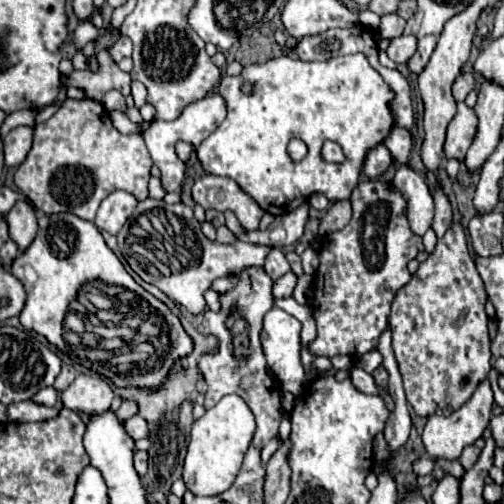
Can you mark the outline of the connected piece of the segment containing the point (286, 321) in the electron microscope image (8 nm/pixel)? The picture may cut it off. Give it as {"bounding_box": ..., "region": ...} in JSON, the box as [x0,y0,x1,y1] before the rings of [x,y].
{"bounding_box":[260,306,306,396],"region":[[[272,306],[266,312],[266,316],[264,316],[264,328],[260,332],[260,342],[262,342],[262,350],[266,354],[266,362],[268,362],[270,372],[282,384],[282,390],[292,392],[294,396],[302,394],[302,390],[304,390],[304,376],[306,376],[304,366],[300,362],[300,350],[302,350],[300,328],[302,328],[302,324],[294,316],[290,316],[288,312],[280,310],[278,306]]]}

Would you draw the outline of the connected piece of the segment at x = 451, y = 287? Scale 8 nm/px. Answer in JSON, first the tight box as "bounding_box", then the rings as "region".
{"bounding_box":[388,224,490,416],"region":[[[452,224],[450,232],[438,238],[436,248],[428,260],[420,262],[418,270],[412,274],[412,280],[398,290],[388,318],[392,328],[392,348],[402,374],[406,400],[418,416],[432,416],[436,410],[442,410],[444,416],[456,412],[470,400],[478,384],[486,378],[490,370],[490,336],[484,304],[484,284],[468,252],[464,228],[460,224]]]}

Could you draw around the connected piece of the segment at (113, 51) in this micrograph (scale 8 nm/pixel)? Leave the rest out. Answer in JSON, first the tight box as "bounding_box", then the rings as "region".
{"bounding_box":[110,36,132,62],"region":[[[118,36],[110,48],[110,56],[120,62],[124,56],[130,56],[132,54],[132,46],[130,46],[130,40],[126,36]]]}

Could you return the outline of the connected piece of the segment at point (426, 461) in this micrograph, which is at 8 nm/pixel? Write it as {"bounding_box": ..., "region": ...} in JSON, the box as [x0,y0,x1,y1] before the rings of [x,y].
{"bounding_box":[412,458,434,476],"region":[[[418,458],[412,462],[412,470],[418,474],[418,476],[424,476],[424,474],[430,474],[434,468],[434,462],[430,458]]]}

